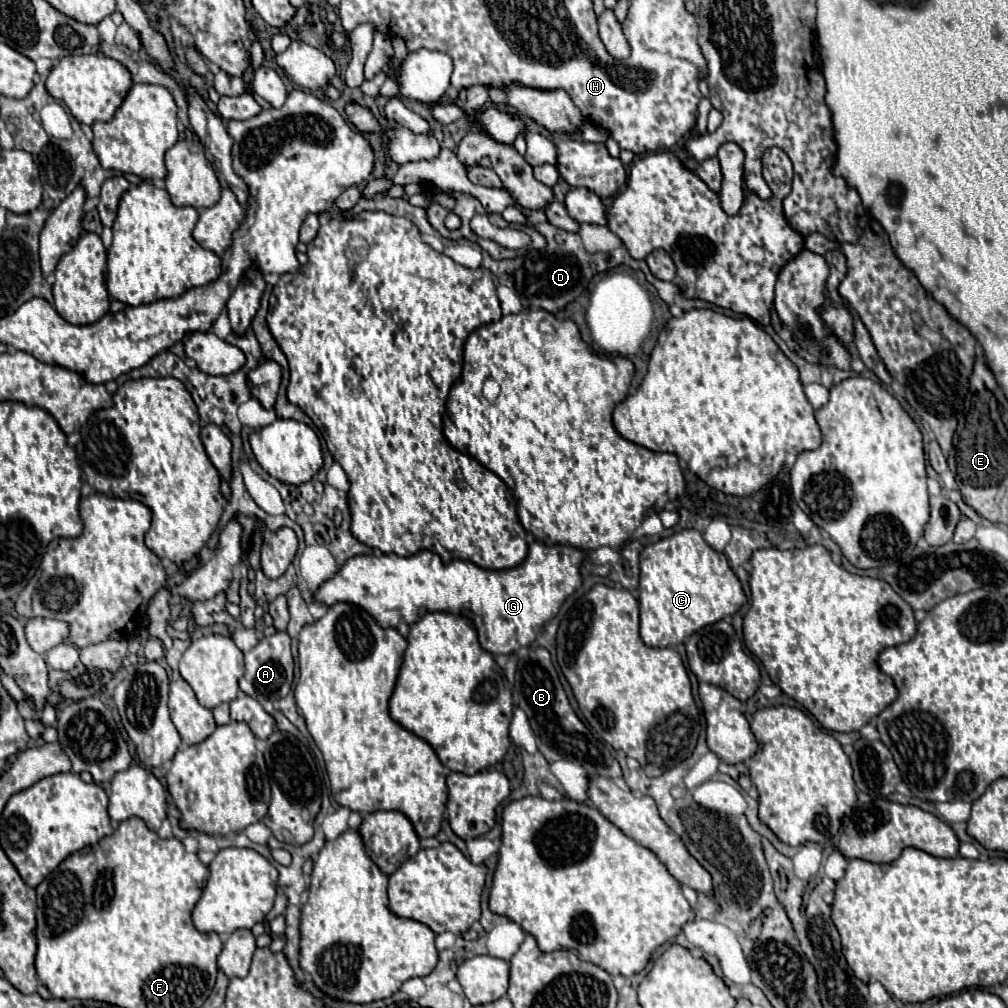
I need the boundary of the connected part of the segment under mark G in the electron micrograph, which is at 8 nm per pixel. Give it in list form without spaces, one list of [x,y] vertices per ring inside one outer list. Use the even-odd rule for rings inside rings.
[[[531,543],[529,553],[523,559],[521,565],[513,569],[501,569],[501,571],[489,571],[473,565],[471,561],[455,559],[451,563],[443,563],[441,557],[433,551],[419,551],[411,557],[399,557],[395,553],[389,555],[357,555],[351,557],[333,579],[325,581],[317,591],[315,599],[323,601],[327,605],[335,605],[339,601],[355,603],[363,609],[367,609],[375,621],[381,627],[397,627],[399,623],[413,625],[417,623],[427,611],[447,611],[469,617],[479,633],[479,643],[485,651],[493,655],[509,655],[511,651],[517,651],[519,647],[527,647],[535,641],[541,627],[551,621],[561,603],[581,585],[579,565],[583,563],[585,553],[573,547],[565,545],[543,545],[543,543]]]

